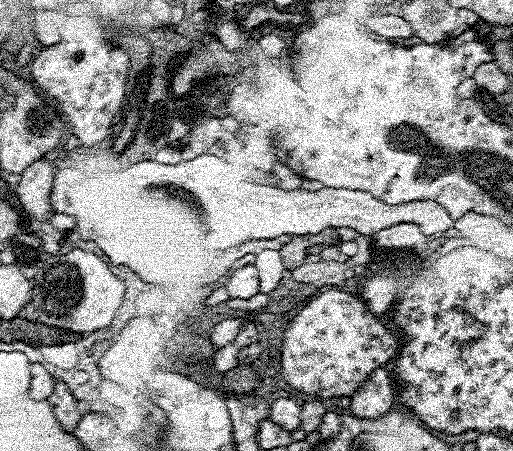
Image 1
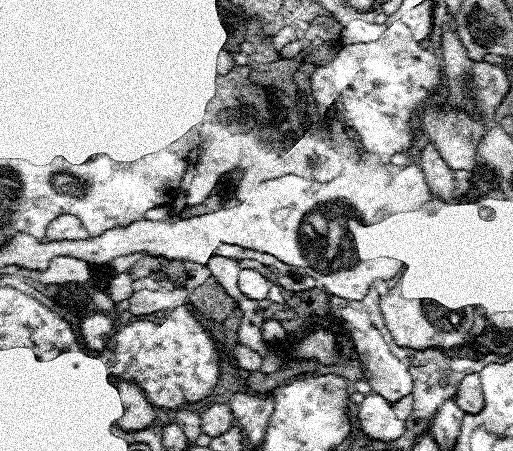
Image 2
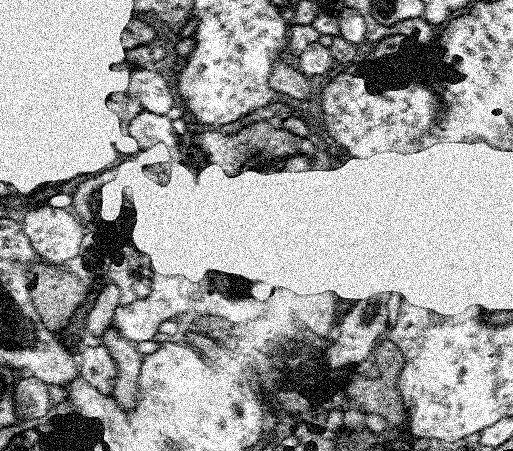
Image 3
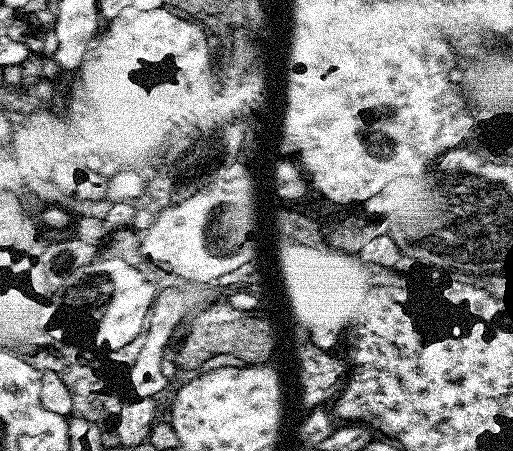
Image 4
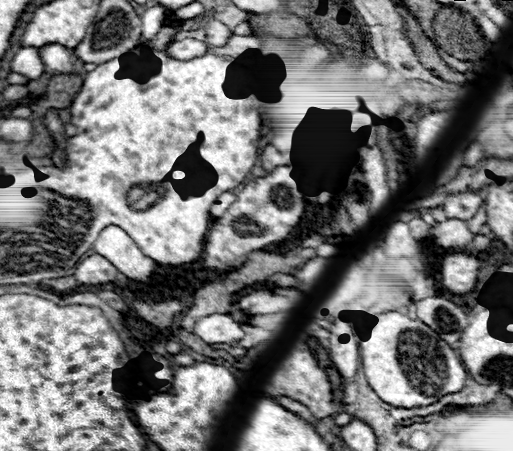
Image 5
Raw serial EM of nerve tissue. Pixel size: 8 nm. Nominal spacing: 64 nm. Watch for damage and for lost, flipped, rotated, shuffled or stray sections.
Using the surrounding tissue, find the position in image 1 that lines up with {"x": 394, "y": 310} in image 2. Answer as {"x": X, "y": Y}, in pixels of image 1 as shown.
{"x": 111, "y": 296}

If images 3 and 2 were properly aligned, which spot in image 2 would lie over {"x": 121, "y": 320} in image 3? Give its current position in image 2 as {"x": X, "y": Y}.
{"x": 430, "y": 194}

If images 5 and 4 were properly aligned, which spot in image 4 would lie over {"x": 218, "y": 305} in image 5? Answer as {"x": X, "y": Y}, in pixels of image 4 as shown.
{"x": 291, "y": 234}

